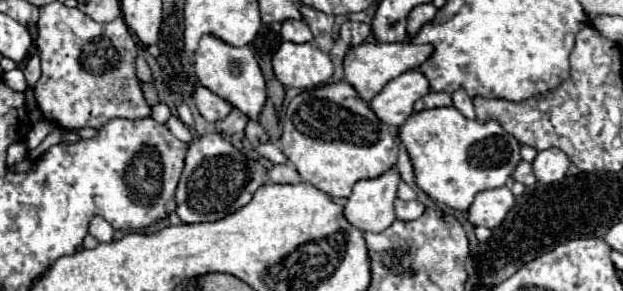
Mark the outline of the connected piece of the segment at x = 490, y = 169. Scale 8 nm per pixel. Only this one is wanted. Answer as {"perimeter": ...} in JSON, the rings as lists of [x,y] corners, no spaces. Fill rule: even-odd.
{"perimeter":[[[455,107],[413,113],[397,131],[415,167],[415,181],[435,203],[467,211],[479,191],[503,187],[521,161],[521,143],[497,121],[465,119]]]}

